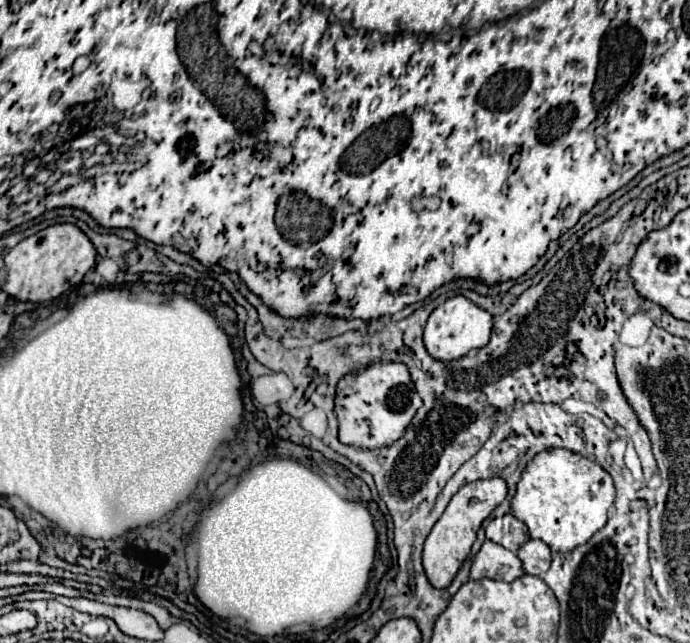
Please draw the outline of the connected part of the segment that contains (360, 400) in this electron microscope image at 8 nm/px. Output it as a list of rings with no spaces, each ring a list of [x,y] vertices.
[[[370,363],[360,373],[344,375],[336,387],[334,411],[338,417],[340,441],[366,449],[386,447],[404,435],[406,427],[420,407],[422,399],[416,393],[408,367],[404,363]]]

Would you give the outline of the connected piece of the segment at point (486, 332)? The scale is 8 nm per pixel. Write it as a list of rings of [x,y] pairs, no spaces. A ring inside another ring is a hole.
[[[456,295],[456,297],[446,299],[428,317],[428,323],[424,329],[424,345],[434,359],[452,361],[452,359],[468,355],[472,349],[484,347],[490,341],[492,325],[494,325],[494,317],[486,309],[478,307],[464,295]]]

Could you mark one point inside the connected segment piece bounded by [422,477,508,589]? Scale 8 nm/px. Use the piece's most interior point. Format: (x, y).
(449, 543)

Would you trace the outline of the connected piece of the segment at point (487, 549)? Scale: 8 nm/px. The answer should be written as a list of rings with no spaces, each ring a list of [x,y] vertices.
[[[486,541],[478,555],[472,561],[470,577],[472,579],[496,579],[502,583],[512,583],[518,577],[526,575],[522,561],[516,557],[516,553],[504,549],[502,545],[496,545],[492,541]]]

